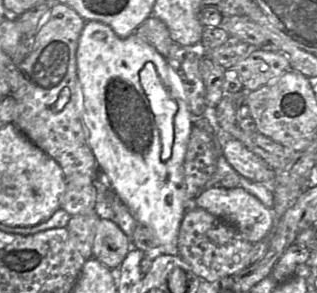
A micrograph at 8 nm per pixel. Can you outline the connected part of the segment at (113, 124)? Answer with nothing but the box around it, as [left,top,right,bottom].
[76,21,194,255]

